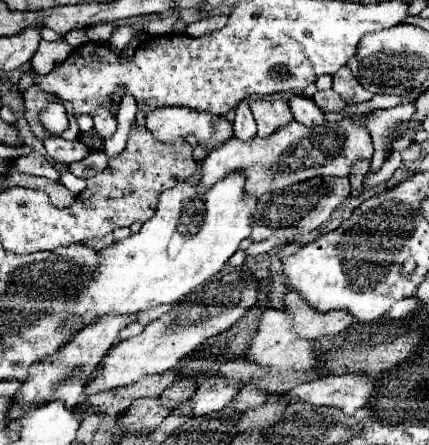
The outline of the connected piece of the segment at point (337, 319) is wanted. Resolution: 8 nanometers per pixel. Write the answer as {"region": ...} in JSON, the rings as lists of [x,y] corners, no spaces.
{"region":[[[290,290],[286,294],[284,306],[286,306],[286,310],[290,310],[298,334],[302,334],[306,338],[320,338],[320,336],[328,336],[328,334],[338,334],[358,322],[346,310],[330,310],[330,312],[314,310],[302,298],[302,294],[296,290]]]}

